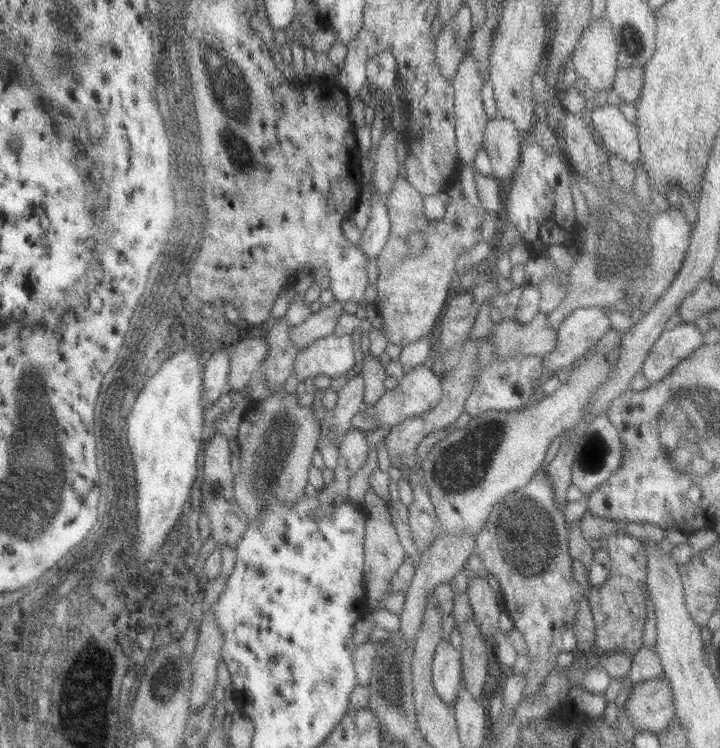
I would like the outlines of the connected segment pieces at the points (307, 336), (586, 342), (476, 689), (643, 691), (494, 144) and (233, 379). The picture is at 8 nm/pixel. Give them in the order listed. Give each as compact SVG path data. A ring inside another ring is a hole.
M334 301L307 316L301 324L292 326L290 342L299 352L311 342L332 335L337 320L344 314L343 304Z
M587 307L573 310L556 329L555 349L542 356L541 374L548 372L552 376L558 368L566 370L567 366L591 349L610 328L610 321L604 310Z
M465 621L458 627L461 634L460 670L463 685L473 699L479 699L485 676L487 675L487 655L485 641L482 638L476 622Z
M664 676L647 679L632 685L631 694L625 700L625 715L634 732L664 732L674 717L672 692Z
M494 116L485 122L482 148L489 156L490 176L497 181L510 179L519 161L522 134L510 120Z
M249 338L238 340L227 347L229 356L229 372L227 385L229 391L240 392L247 385L253 372L260 370L267 353L267 344L263 338Z

